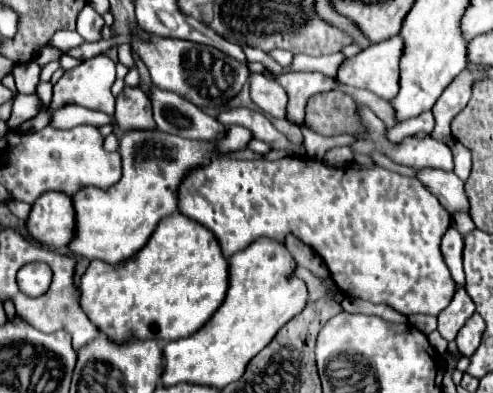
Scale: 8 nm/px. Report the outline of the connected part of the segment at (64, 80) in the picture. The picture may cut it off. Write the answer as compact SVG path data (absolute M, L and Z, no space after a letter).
M98 54L94 58L88 58L80 66L64 72L62 78L54 84L54 98L52 98L48 110L56 112L64 104L78 104L78 106L84 106L90 110L102 110L102 112L112 114L114 112L114 96L112 96L110 88L114 84L114 78L116 78L114 62L106 54Z

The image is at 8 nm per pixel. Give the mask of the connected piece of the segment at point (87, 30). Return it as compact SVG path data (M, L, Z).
M86 2L86 6L78 14L78 28L76 30L82 34L82 38L86 42L96 42L96 40L100 40L102 26L104 26L102 16L92 8L90 2Z

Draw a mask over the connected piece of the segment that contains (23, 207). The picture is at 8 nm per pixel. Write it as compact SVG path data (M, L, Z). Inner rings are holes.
M11 200L9 201L8 208L16 217L26 221L28 219L31 206L22 201Z

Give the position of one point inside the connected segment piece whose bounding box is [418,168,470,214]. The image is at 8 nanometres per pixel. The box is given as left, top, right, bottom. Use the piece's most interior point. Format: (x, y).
(447, 187)

